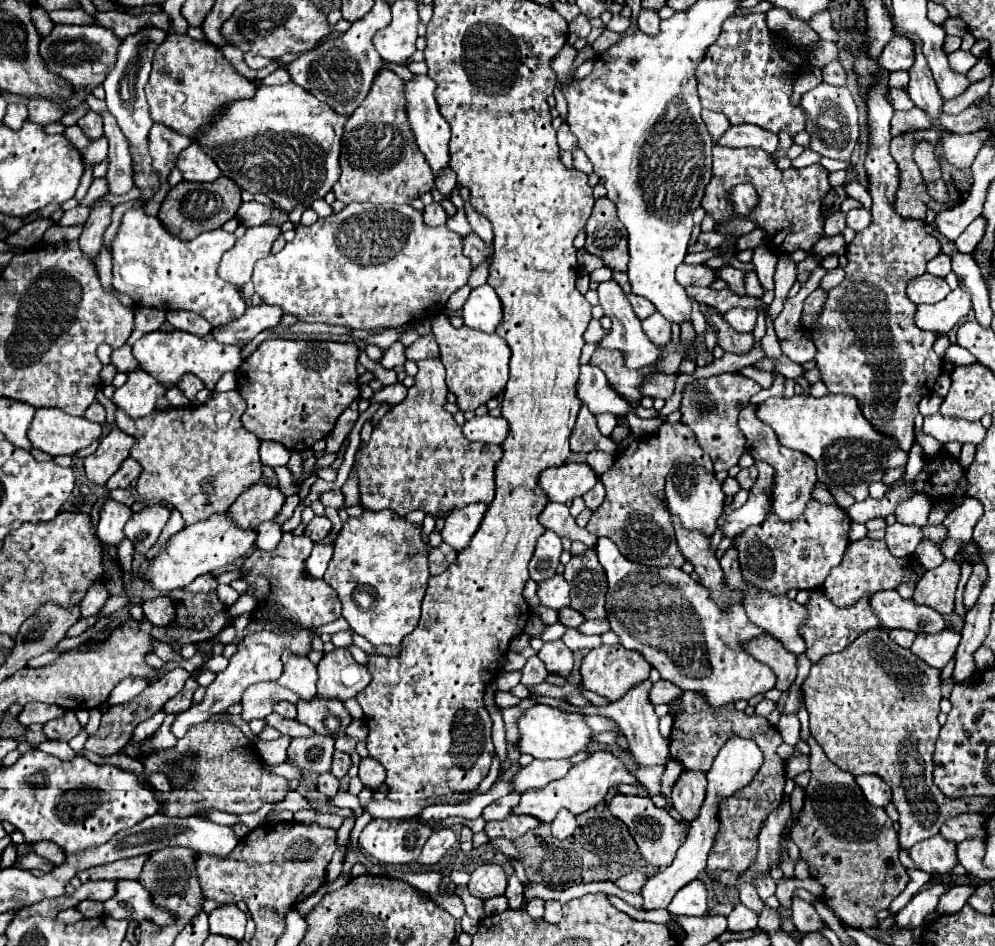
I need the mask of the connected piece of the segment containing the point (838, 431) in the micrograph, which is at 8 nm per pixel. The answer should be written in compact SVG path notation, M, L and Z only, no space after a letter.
M794 395L790 399L786 397L770 397L764 403L758 405L756 411L758 419L762 423L768 423L768 427L774 429L780 445L788 447L788 449L796 449L806 453L808 457L814 459L816 463L816 475L818 481L832 489L832 487L842 487L844 491L848 491L856 501L864 501L868 499L868 485L872 481L880 481L884 471L890 467L902 467L906 463L906 453L902 453L900 449L896 449L896 441L892 437L884 437L878 431L872 429L872 425L868 421L864 421L864 415L856 403L856 399L852 395L824 395L820 399L812 397L812 395Z

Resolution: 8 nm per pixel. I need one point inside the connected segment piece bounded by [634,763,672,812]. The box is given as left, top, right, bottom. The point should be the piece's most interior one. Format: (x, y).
(650, 777)

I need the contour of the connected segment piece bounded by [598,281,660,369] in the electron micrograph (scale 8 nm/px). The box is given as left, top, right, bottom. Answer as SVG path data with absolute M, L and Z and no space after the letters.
M606 281L598 285L598 295L600 295L600 305L604 309L604 315L612 319L612 329L610 333L600 341L600 347L608 349L616 349L624 355L624 365L628 369L644 369L644 367L652 367L660 361L660 349L646 337L646 333L642 331L640 319L634 315L628 297L624 295L622 287L616 281Z

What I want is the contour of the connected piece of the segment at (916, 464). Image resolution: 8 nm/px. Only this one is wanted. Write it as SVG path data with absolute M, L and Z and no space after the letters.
M914 443L910 457L908 457L906 471L904 471L904 481L914 481L916 475L922 471L922 467L924 467L924 451L920 449L918 443Z

